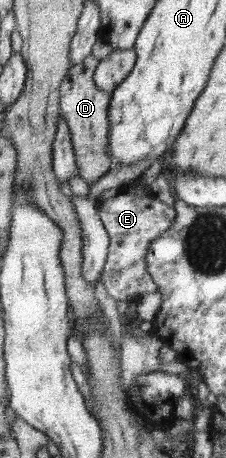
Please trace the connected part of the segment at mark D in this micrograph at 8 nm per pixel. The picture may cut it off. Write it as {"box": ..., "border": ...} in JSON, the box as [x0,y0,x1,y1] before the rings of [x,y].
{"box":[60,55,115,188],"border":[[[93,55],[85,57],[83,62],[77,62],[75,66],[70,66],[67,74],[61,82],[60,92],[60,115],[67,120],[72,145],[77,160],[78,174],[87,182],[89,188],[95,186],[95,182],[99,182],[99,178],[103,178],[109,169],[115,165],[111,155],[107,153],[107,144],[109,144],[110,120],[107,108],[111,96],[103,90],[99,90],[94,81],[94,74],[99,60]]]}

